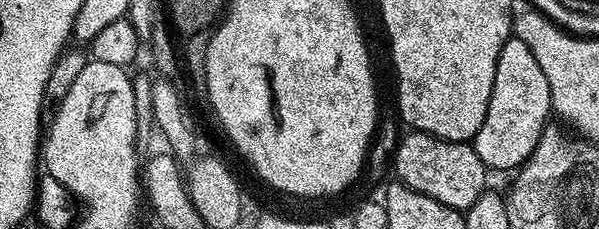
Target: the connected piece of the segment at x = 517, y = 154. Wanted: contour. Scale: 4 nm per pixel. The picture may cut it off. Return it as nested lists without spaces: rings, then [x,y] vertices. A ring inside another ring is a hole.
[[[515,35],[508,38],[498,55],[498,67],[494,71],[494,91],[490,95],[490,107],[486,107],[486,119],[482,119],[482,127],[478,127],[470,144],[475,149],[478,159],[489,170],[509,169],[515,171],[527,161],[528,156],[538,147],[538,139],[544,134],[544,126],[549,124],[552,113],[552,96],[550,83],[546,83],[546,75],[542,67],[538,67],[538,59],[530,52],[530,47],[522,43]]]

